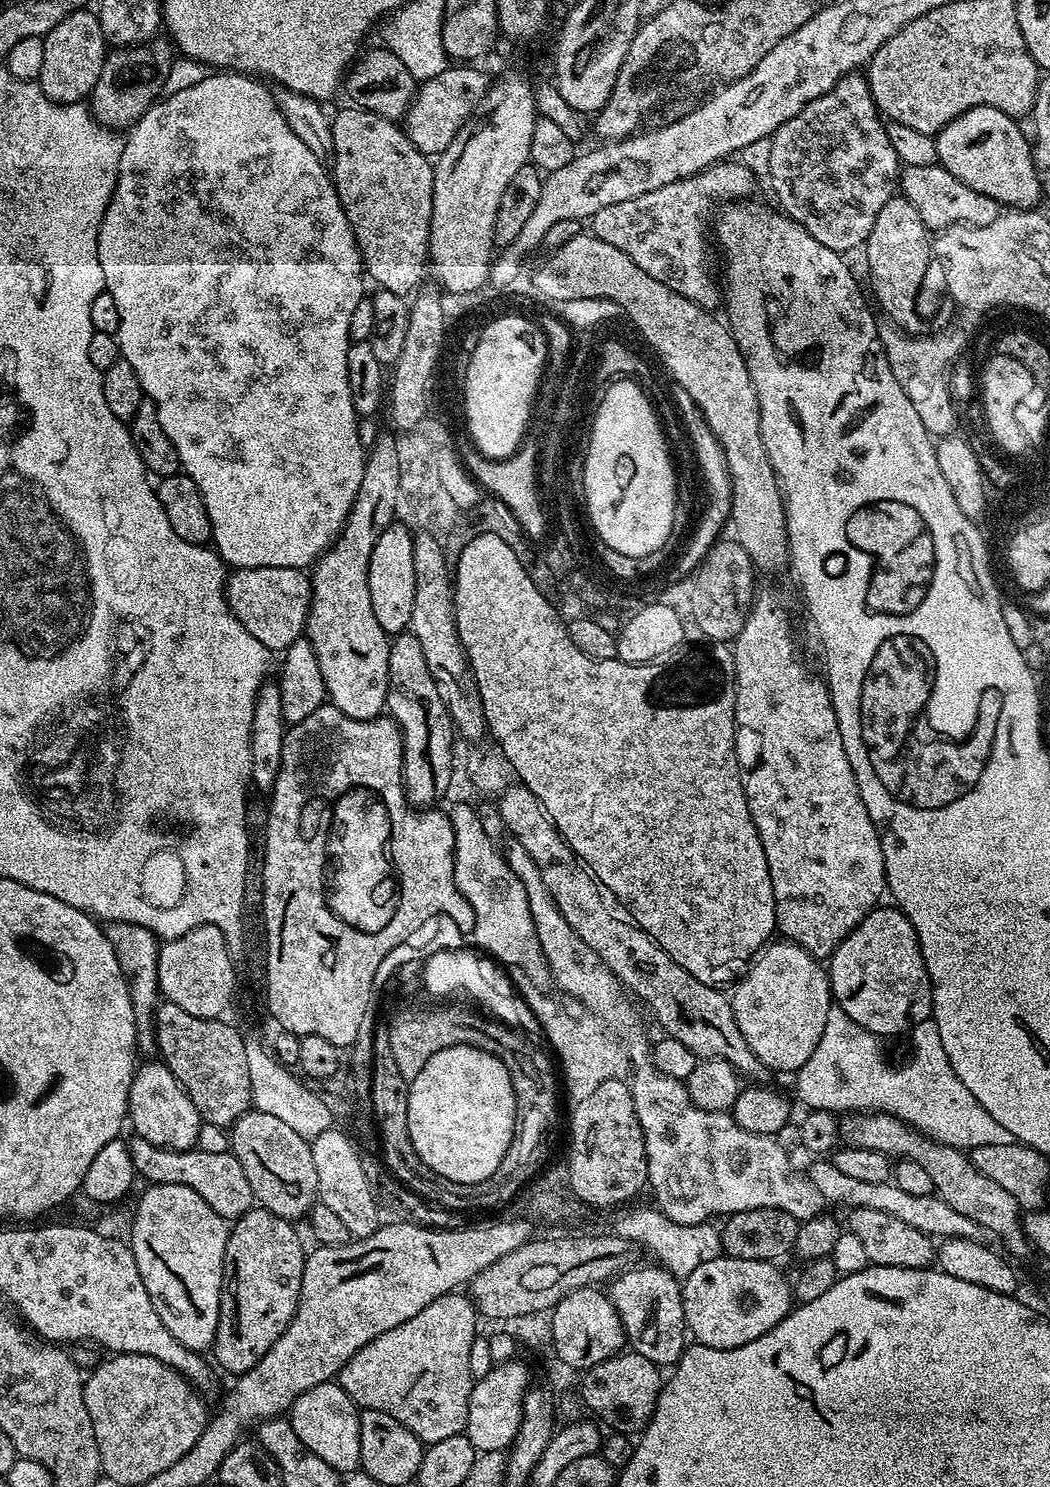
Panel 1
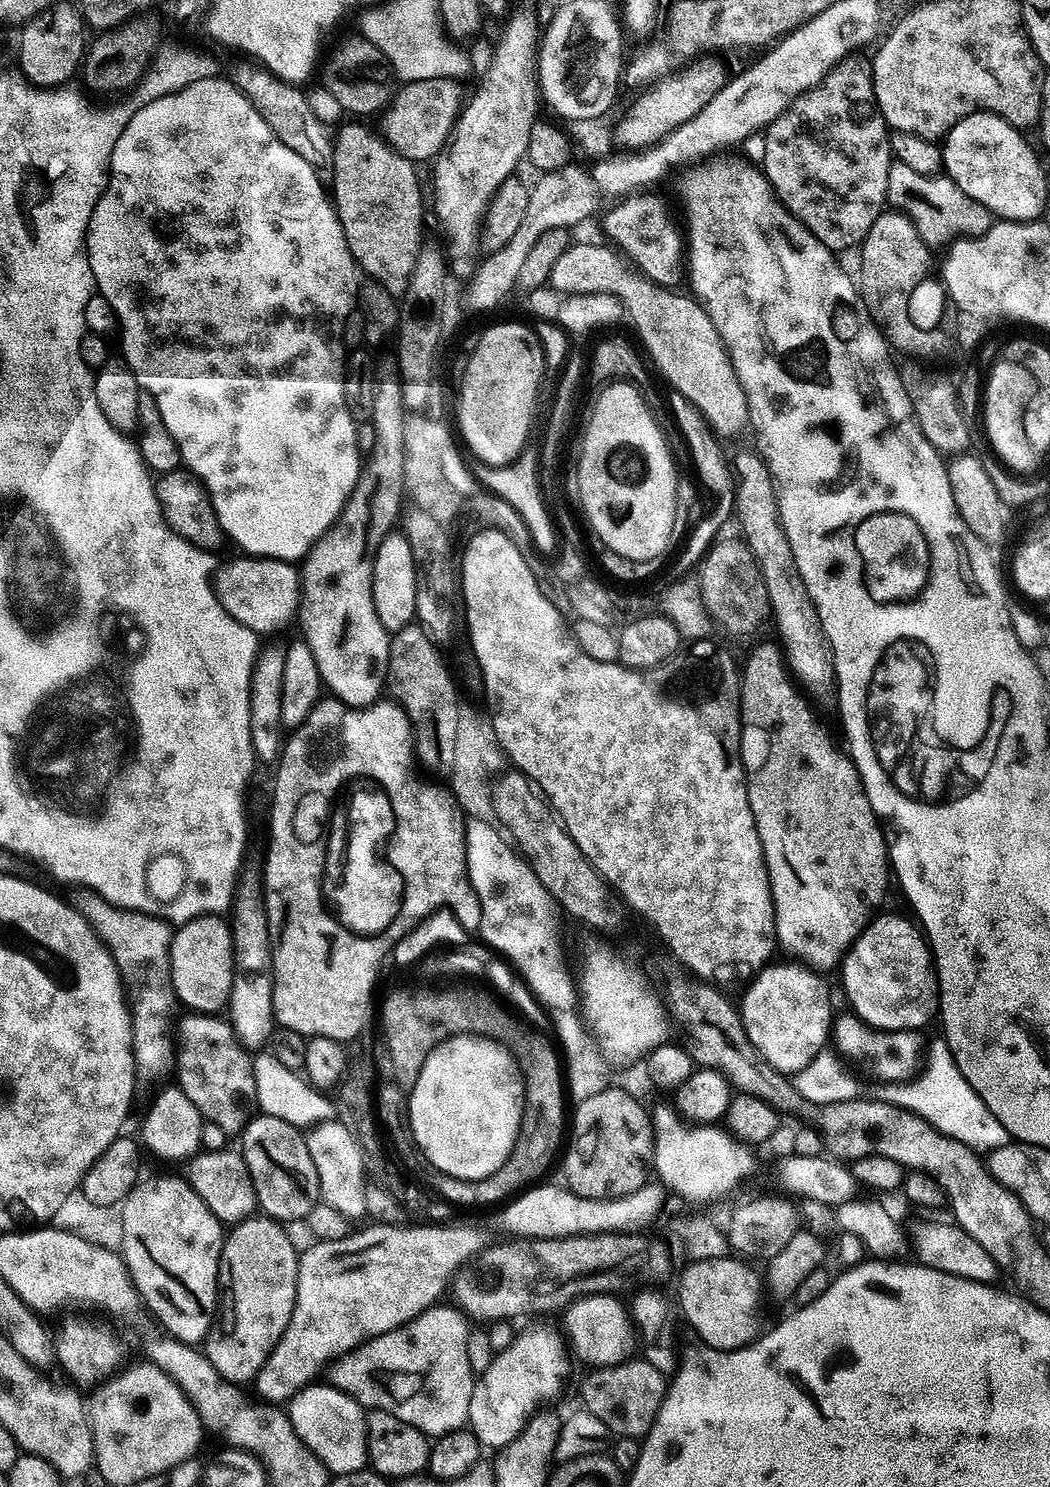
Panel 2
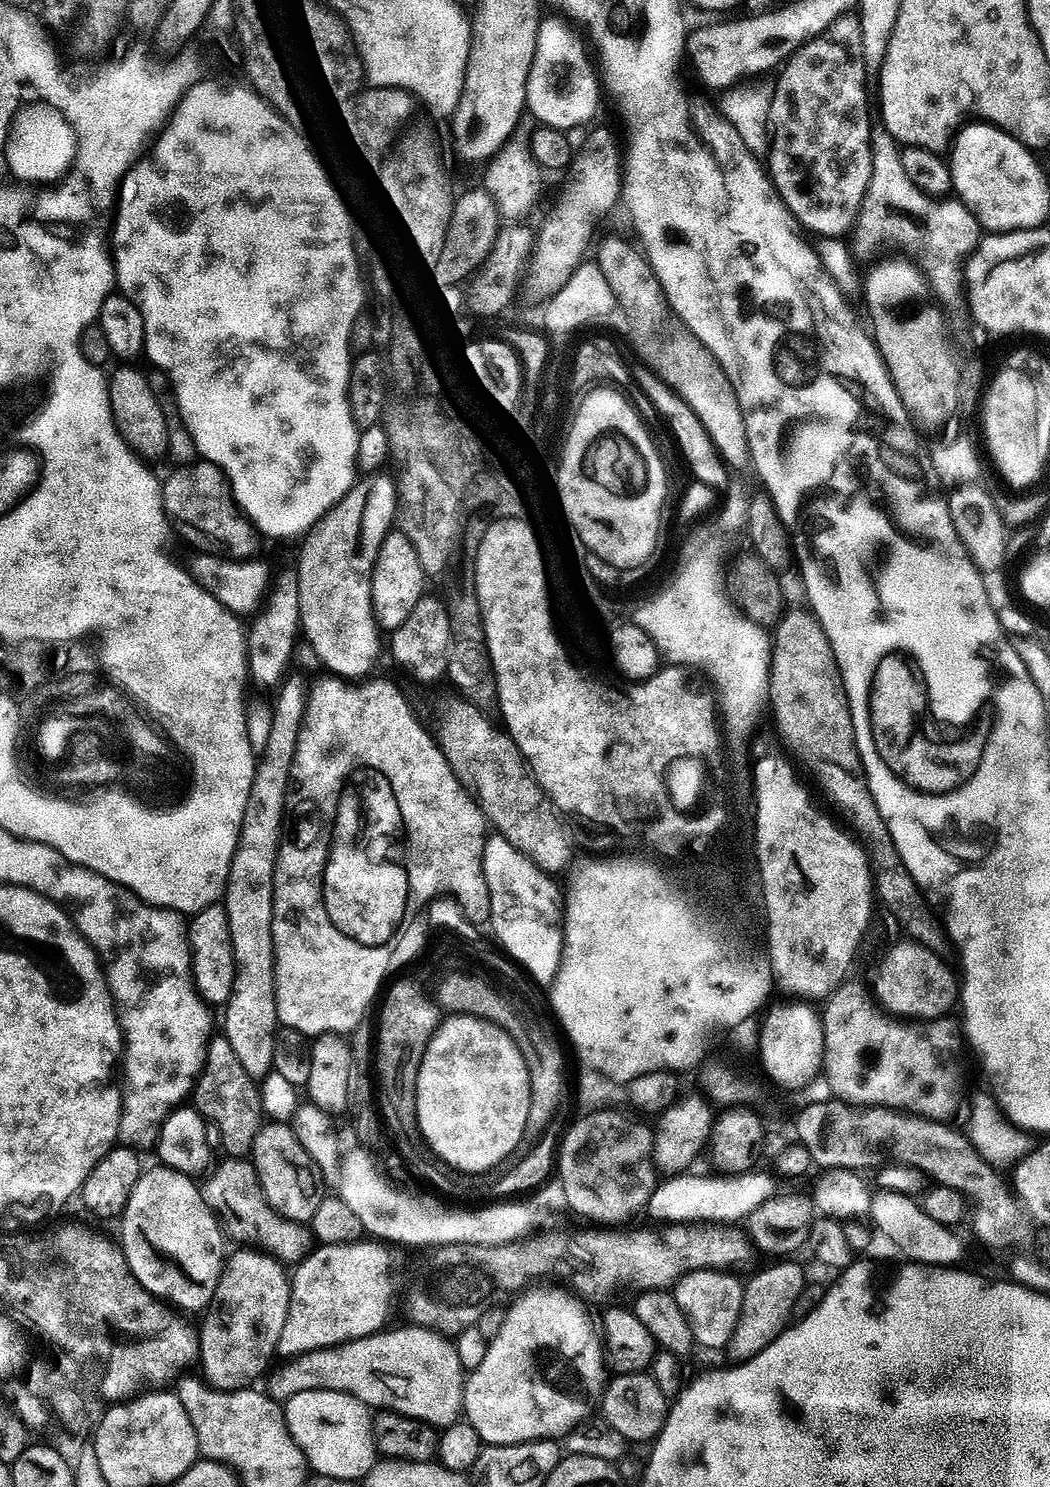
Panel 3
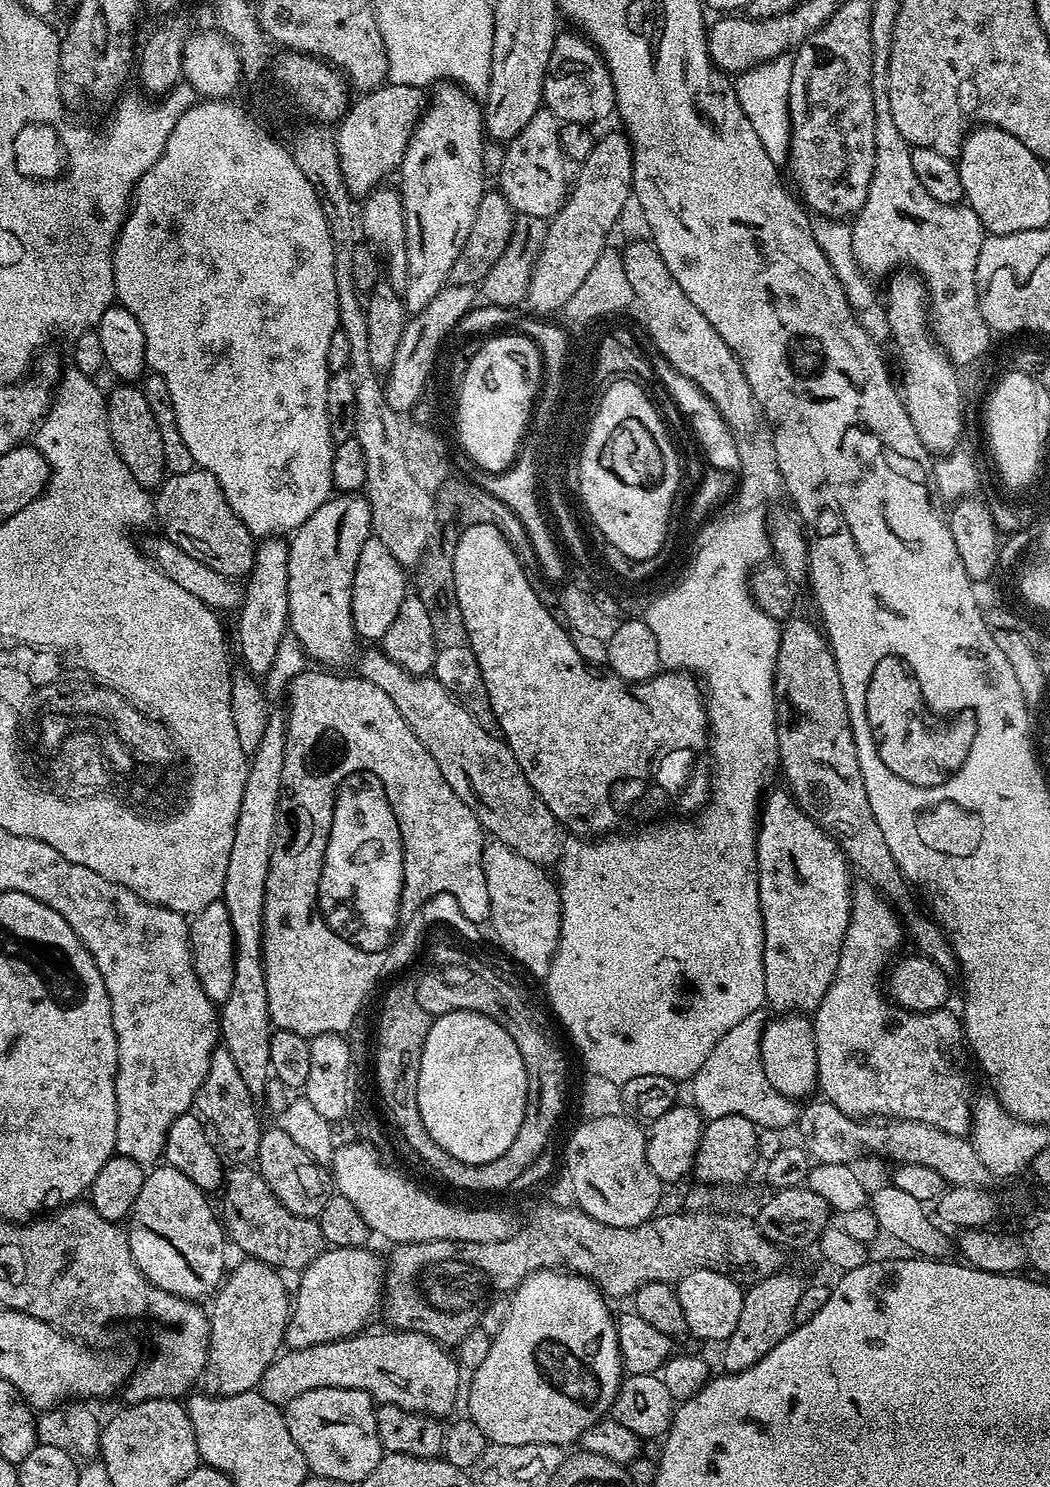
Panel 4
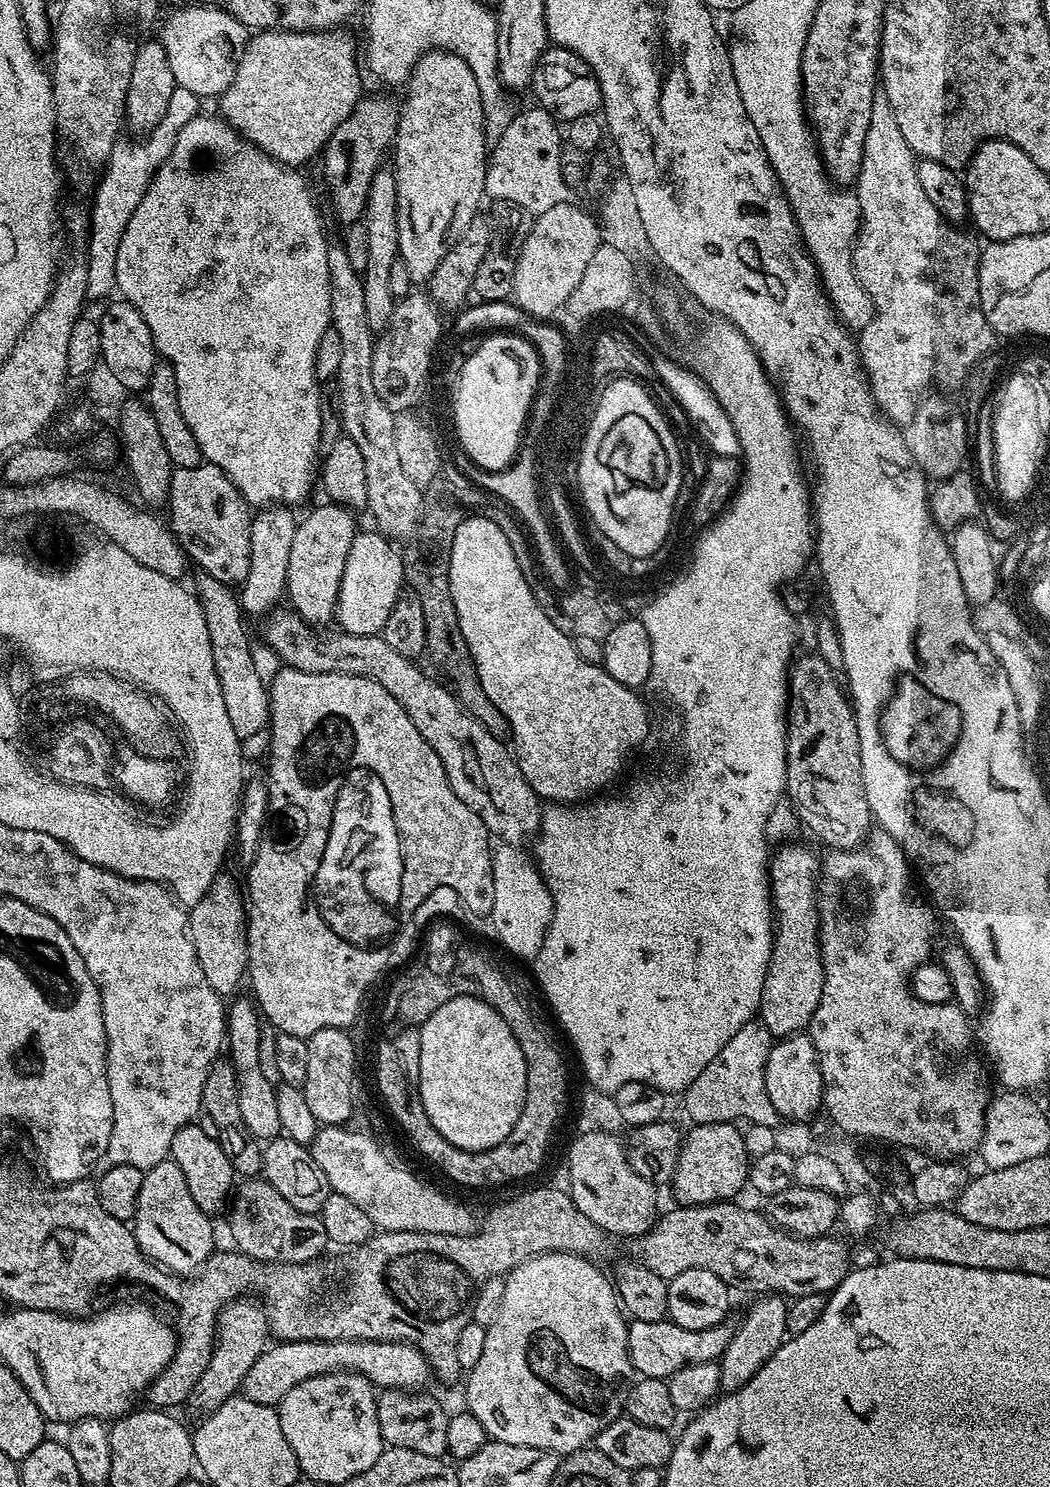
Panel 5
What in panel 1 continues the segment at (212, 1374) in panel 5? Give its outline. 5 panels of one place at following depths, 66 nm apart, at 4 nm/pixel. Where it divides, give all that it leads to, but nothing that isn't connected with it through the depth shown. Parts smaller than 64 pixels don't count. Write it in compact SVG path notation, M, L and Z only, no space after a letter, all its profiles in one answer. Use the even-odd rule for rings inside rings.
M253 1206L245 1216L239 1216L231 1225L224 1254L230 1261L231 1283L232 1280L236 1283L236 1316L221 1315L216 1327L216 1341L210 1349L211 1355L216 1355L217 1362L228 1372L239 1374L252 1369L292 1323L300 1301L306 1259L306 1248L300 1245L300 1236L292 1227L293 1221L259 1206Z

